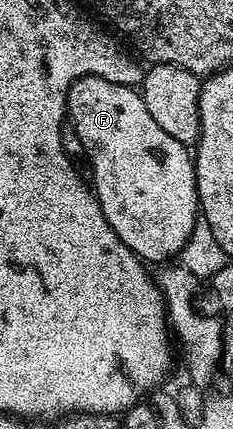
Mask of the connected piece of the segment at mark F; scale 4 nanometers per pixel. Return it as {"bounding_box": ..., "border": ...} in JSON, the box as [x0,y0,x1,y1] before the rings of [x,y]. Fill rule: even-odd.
{"bounding_box":[66,76,198,262],"border":[[[106,76],[77,78],[68,88],[66,116],[85,146],[86,164],[92,167],[90,184],[114,234],[118,234],[118,238],[130,246],[134,255],[145,262],[168,262],[179,257],[198,223],[193,153],[185,144],[178,142],[178,138],[170,138],[170,134],[166,134],[166,130],[154,122],[150,110],[146,110],[144,97],[135,87],[119,84],[117,80],[109,80]]]}

